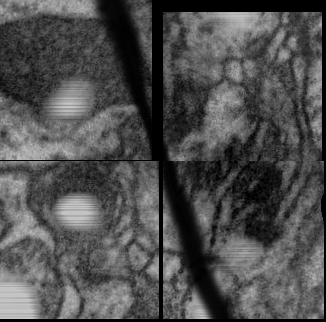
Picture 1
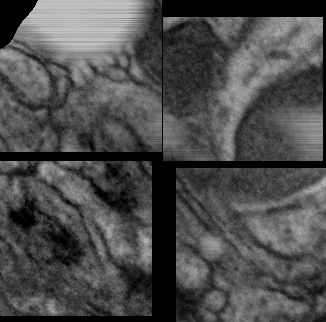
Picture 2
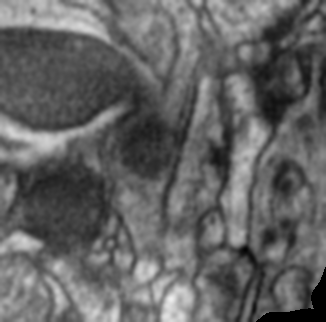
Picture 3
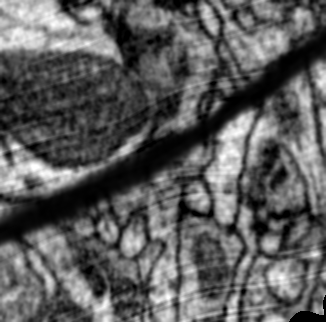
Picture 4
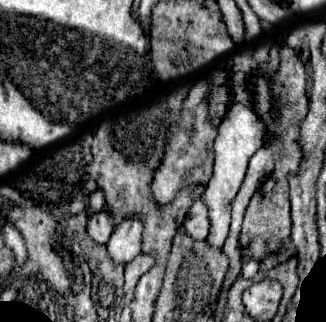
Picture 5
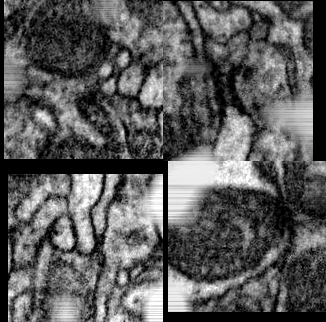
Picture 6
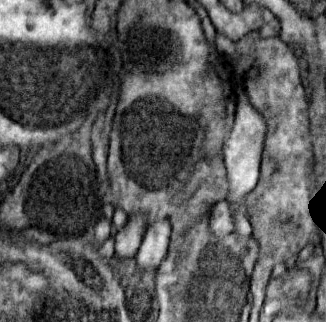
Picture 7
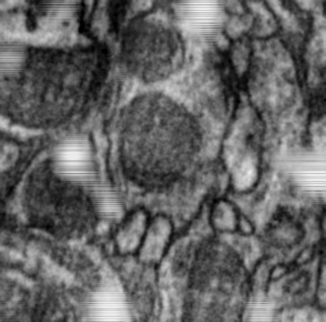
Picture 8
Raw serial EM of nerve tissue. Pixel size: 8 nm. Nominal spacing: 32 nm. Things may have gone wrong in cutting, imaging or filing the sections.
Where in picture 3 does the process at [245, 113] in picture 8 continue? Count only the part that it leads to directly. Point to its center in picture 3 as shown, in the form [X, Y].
[246, 142]

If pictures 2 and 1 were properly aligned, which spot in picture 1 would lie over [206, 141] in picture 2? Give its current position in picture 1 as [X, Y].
[110, 138]

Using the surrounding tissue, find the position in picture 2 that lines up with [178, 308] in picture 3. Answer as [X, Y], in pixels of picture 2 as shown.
[32, 80]

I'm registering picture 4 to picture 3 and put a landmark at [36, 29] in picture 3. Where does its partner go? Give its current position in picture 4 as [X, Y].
[49, 50]

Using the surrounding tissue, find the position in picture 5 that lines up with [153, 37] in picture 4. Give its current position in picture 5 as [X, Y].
[174, 26]

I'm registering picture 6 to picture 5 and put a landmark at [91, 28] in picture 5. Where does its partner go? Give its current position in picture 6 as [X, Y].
[224, 182]

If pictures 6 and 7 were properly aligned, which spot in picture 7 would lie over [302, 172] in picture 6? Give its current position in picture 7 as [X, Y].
[134, 22]

